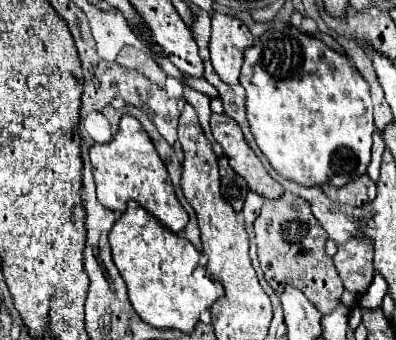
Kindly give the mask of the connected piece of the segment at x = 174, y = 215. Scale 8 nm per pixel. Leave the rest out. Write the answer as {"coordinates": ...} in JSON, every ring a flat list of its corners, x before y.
{"coordinates":[[121,116,119,130,107,144,93,144,89,148,93,176,97,184,97,200,111,208,113,212,123,212,129,200,137,200,145,210,149,210,157,220,161,220,169,230,181,232,187,224,187,212,179,204,167,168,163,166,159,154,153,148,151,138,133,116]]}

